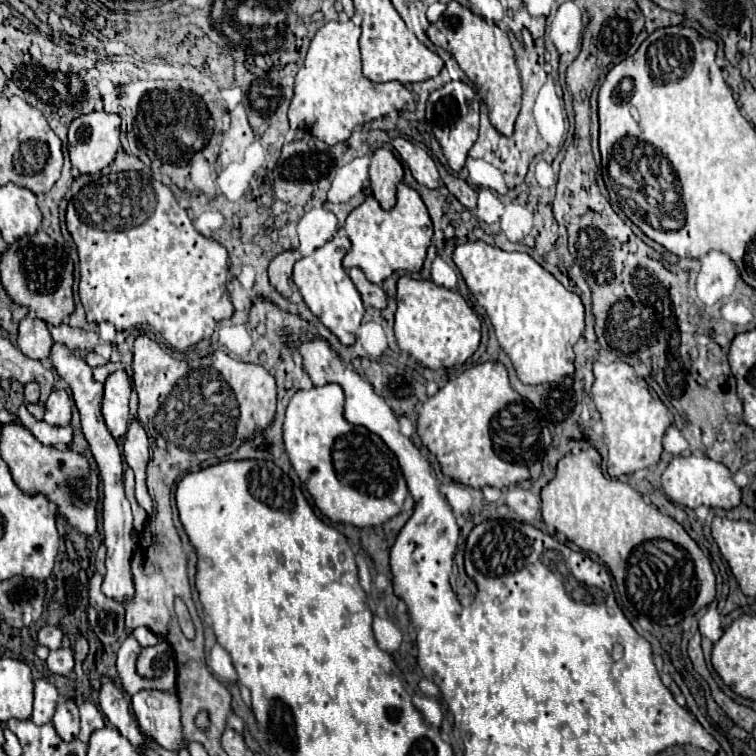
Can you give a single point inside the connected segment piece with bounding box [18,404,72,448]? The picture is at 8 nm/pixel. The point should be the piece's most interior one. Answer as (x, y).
(59, 436)

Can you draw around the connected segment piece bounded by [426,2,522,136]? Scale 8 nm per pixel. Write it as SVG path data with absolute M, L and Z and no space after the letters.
M450 2L446 12L440 16L438 22L430 24L426 34L436 46L448 50L456 58L464 74L474 82L480 98L488 106L488 116L492 126L504 136L512 136L514 122L520 114L522 86L508 34L500 30L496 24L486 22L482 16L474 14L470 8L464 8L458 2Z

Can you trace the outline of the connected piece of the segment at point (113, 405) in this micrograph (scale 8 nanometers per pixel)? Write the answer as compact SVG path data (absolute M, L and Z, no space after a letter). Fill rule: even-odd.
M124 370L108 374L104 382L104 400L102 414L106 426L114 438L120 438L128 430L128 398L130 398L130 380Z

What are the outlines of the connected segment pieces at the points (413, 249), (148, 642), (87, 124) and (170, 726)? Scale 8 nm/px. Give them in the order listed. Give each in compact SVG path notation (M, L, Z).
M400 184L398 200L392 210L388 212L382 210L380 204L370 196L362 206L350 212L344 232L352 242L350 252L344 256L344 268L350 270L358 266L364 270L366 278L372 284L382 284L382 280L396 270L408 270L408 272L422 270L426 250L432 240L432 220L420 194Z
M138 627L132 634L142 647L154 646L158 643L158 636L146 627Z
M98 112L82 114L80 118L74 118L68 126L68 154L72 160L72 166L78 168L80 174L94 174L100 172L104 166L112 164L116 152L120 148L120 116Z
M140 690L132 696L132 712L140 730L160 746L178 752L182 748L182 724L178 696L160 690Z

